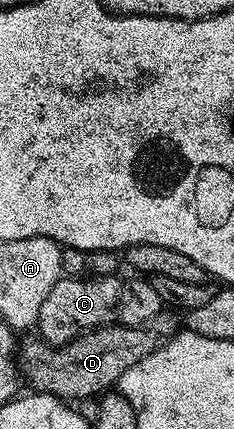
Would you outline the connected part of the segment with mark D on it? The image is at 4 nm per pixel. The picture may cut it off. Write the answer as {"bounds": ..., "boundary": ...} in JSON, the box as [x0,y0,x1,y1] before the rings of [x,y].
{"bounds":[18,311,182,403],"boundary":[[[172,311],[163,314],[165,333],[157,327],[130,327],[113,323],[103,325],[101,329],[85,331],[72,341],[55,347],[43,339],[28,341],[25,345],[23,342],[18,349],[19,372],[23,380],[24,377],[28,380],[29,390],[49,393],[65,403],[77,403],[76,401],[84,401],[92,396],[95,398],[111,390],[121,375],[134,367],[134,363],[153,353],[165,340],[166,334],[175,334],[182,325],[181,318],[179,321],[176,317],[179,316]]]}

